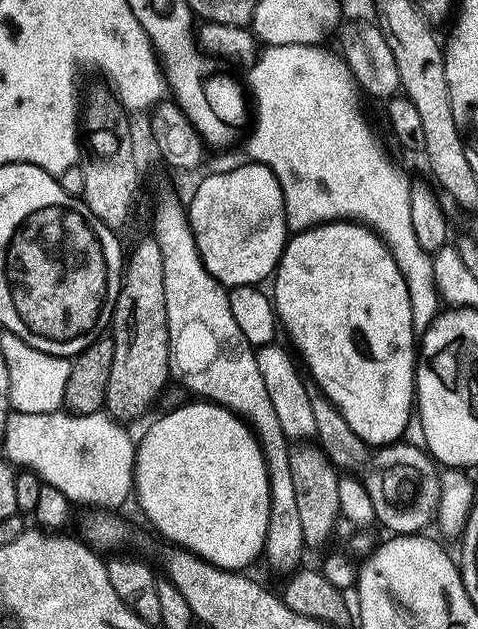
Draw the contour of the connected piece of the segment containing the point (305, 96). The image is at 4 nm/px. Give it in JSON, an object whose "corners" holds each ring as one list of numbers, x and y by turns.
{"corners":[[272,45,264,50,259,62,251,69,249,93,253,98,253,128,247,141,247,157,257,164,268,165,280,180,290,232,303,233,337,221,349,221,374,229,390,247,409,285,416,334,427,333,431,324,439,318,441,298,432,256,424,251,421,243,417,243,417,231,413,229,413,185,379,150,366,119,359,114,361,93,351,71,338,56,335,58,333,54,325,53,324,48,314,45]]}

